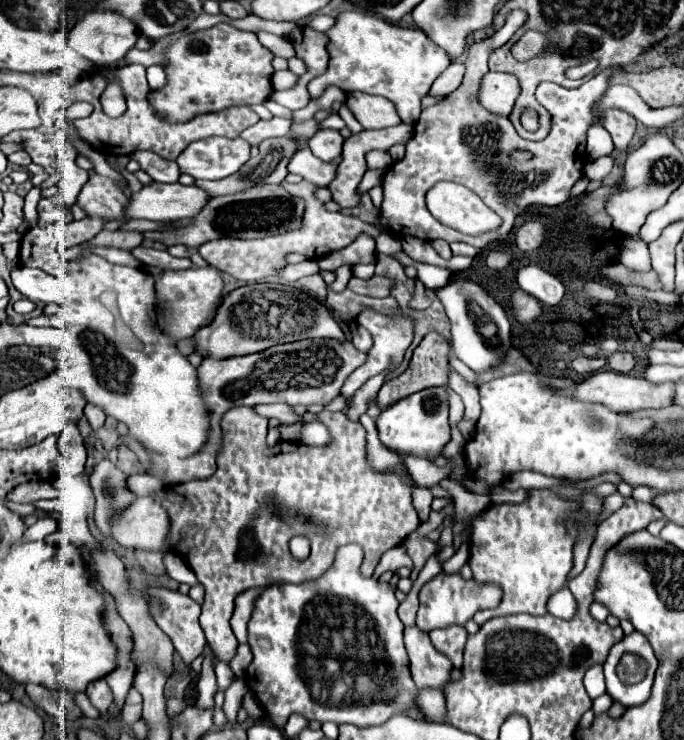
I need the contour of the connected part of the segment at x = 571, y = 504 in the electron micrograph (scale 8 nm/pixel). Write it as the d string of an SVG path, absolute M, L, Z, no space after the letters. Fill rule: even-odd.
M534 489L530 491L530 497L524 503L502 503L502 505L490 505L482 513L474 515L472 519L472 537L470 537L470 561L468 565L472 567L474 579L476 581L494 581L502 587L504 595L502 601L496 609L492 611L478 611L474 615L474 621L482 625L488 619L494 617L506 617L514 613L528 613L528 615L546 615L548 609L548 599L564 589L568 585L568 573L572 569L572 545L576 541L576 529L572 523L580 521L585 525L597 520L597 513L602 509L602 497L596 495L584 495L578 501L562 499L554 495L548 489ZM579 511L585 511L588 518L579 514Z

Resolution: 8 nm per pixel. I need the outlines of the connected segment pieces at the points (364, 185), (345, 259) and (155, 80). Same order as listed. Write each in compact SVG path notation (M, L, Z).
M367 170L360 182L360 193L364 193L364 191L369 191L372 187L381 185L383 175L383 170Z
M362 233L348 247L338 249L338 251L328 253L326 257L318 259L318 265L320 265L320 269L336 271L342 265L350 265L352 267L356 263L374 263L374 259L376 259L374 239L370 235L366 235L366 233Z
M160 65L148 67L148 83L150 83L150 89L160 89L166 83L166 73Z

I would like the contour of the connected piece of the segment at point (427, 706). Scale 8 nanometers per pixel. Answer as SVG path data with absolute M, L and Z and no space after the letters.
M420 689L418 703L426 715L432 719L442 719L444 715L444 695L436 693L436 689Z

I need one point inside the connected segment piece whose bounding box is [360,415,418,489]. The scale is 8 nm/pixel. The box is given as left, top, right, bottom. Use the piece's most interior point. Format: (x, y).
(382, 459)

